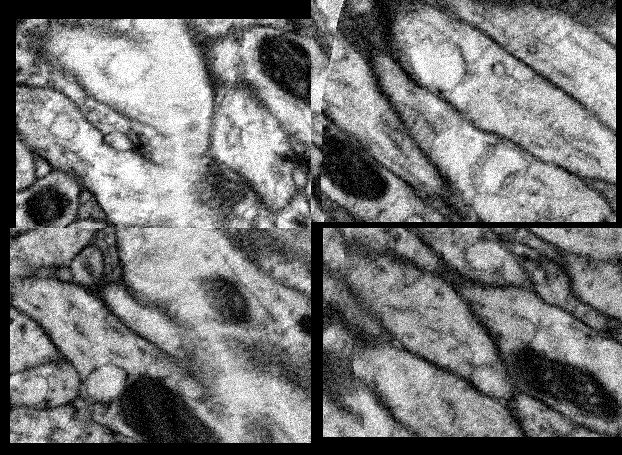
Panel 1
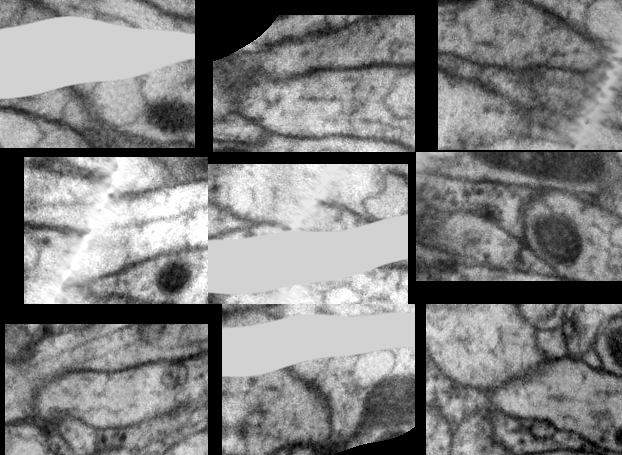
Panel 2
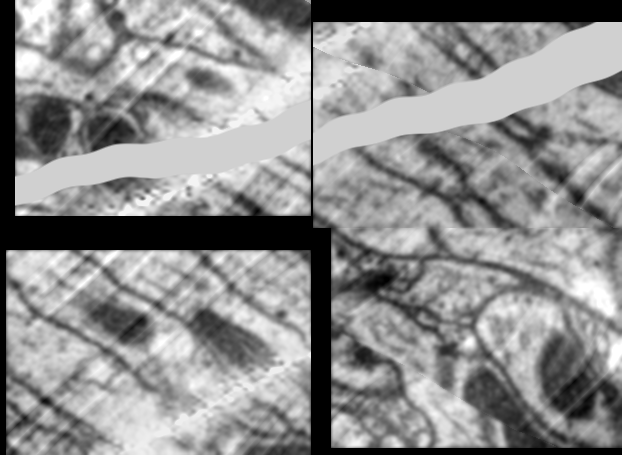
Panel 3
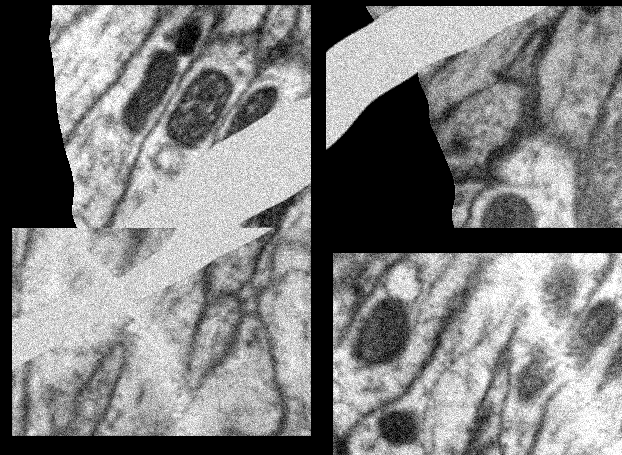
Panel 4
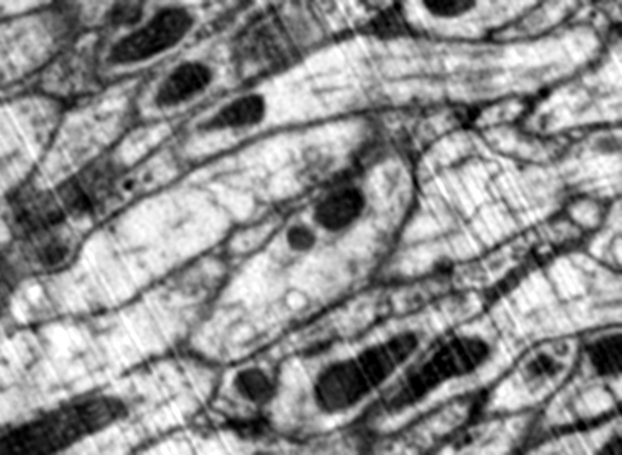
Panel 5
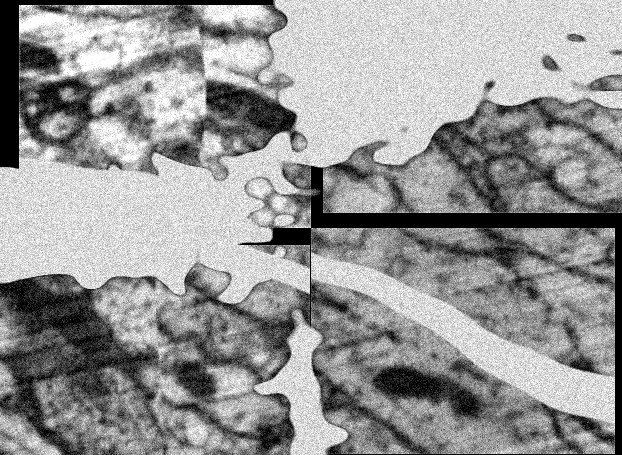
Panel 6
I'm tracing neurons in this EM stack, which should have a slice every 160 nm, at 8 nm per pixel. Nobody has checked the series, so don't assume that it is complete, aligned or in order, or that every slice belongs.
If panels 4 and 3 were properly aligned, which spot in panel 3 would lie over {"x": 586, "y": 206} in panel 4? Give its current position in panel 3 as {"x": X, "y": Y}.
{"x": 473, "y": 269}

